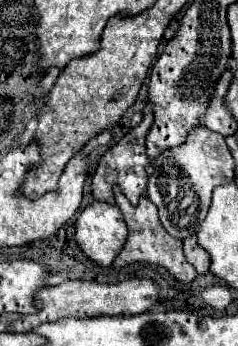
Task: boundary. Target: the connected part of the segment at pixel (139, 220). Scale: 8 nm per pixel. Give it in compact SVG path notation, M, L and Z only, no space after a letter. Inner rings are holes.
M119 184L113 186L113 194L115 194L115 202L117 206L121 208L123 216L125 216L125 224L129 228L129 234L127 234L127 240L125 240L125 246L121 248L119 256L115 258L113 266L121 268L121 266L127 266L127 264L133 264L133 262L149 262L149 264L159 264L159 266L165 266L177 280L181 282L191 282L197 272L195 268L185 260L183 256L183 240L177 240L173 236L169 236L165 232L165 228L161 228L161 222L159 222L159 216L157 216L157 206L147 198L143 196L141 202L137 206L129 204L129 200L125 198L125 194L121 192Z

